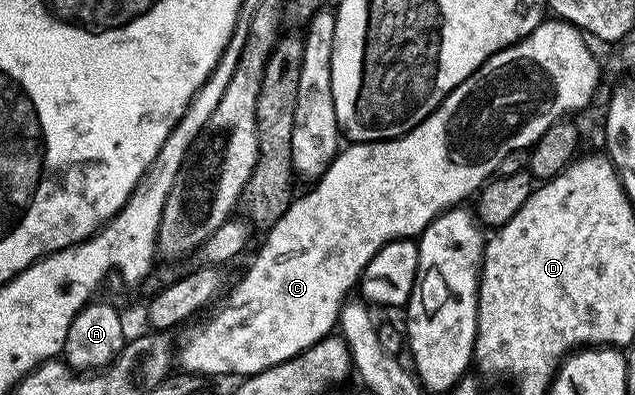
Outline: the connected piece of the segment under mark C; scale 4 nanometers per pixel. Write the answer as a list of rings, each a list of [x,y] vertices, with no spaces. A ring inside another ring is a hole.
[[[546,19],[541,25],[537,25],[523,41],[517,41],[514,45],[509,45],[507,49],[502,49],[498,53],[492,54],[480,68],[464,83],[457,85],[446,98],[431,111],[423,121],[412,131],[408,131],[403,137],[394,137],[390,141],[359,141],[347,144],[334,156],[334,161],[321,177],[313,182],[314,189],[310,189],[306,194],[295,196],[291,201],[288,211],[280,215],[280,219],[275,225],[269,226],[266,242],[258,249],[258,254],[254,257],[254,262],[250,265],[250,270],[239,279],[234,290],[230,294],[225,294],[226,302],[207,319],[203,325],[198,325],[195,329],[187,328],[186,334],[182,337],[182,346],[177,346],[176,361],[185,372],[205,375],[207,378],[214,377],[217,373],[239,373],[239,378],[245,379],[253,374],[262,373],[268,367],[279,365],[285,361],[291,361],[296,355],[300,355],[308,347],[312,347],[317,341],[324,337],[331,336],[332,330],[338,324],[338,314],[341,312],[344,302],[347,300],[350,288],[359,284],[362,273],[366,270],[366,264],[373,259],[376,251],[380,251],[389,241],[400,241],[403,239],[414,239],[422,234],[431,223],[437,219],[438,214],[445,213],[447,209],[461,206],[466,196],[477,194],[478,190],[498,173],[500,163],[504,155],[512,155],[512,151],[517,149],[529,150],[531,145],[552,127],[552,123],[569,118],[570,113],[577,109],[582,109],[594,97],[594,92],[598,89],[598,61],[594,58],[594,53],[590,50],[591,42],[587,40],[581,29],[577,29],[569,21],[561,19]]]

